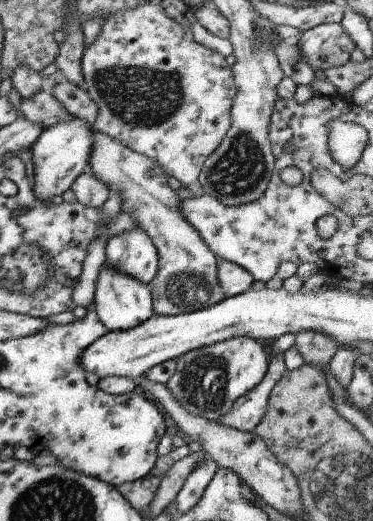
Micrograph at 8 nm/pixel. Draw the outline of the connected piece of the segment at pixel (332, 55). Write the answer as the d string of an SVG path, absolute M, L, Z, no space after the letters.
M322 23L310 27L295 38L301 60L313 69L326 70L342 66L355 48L339 23Z

